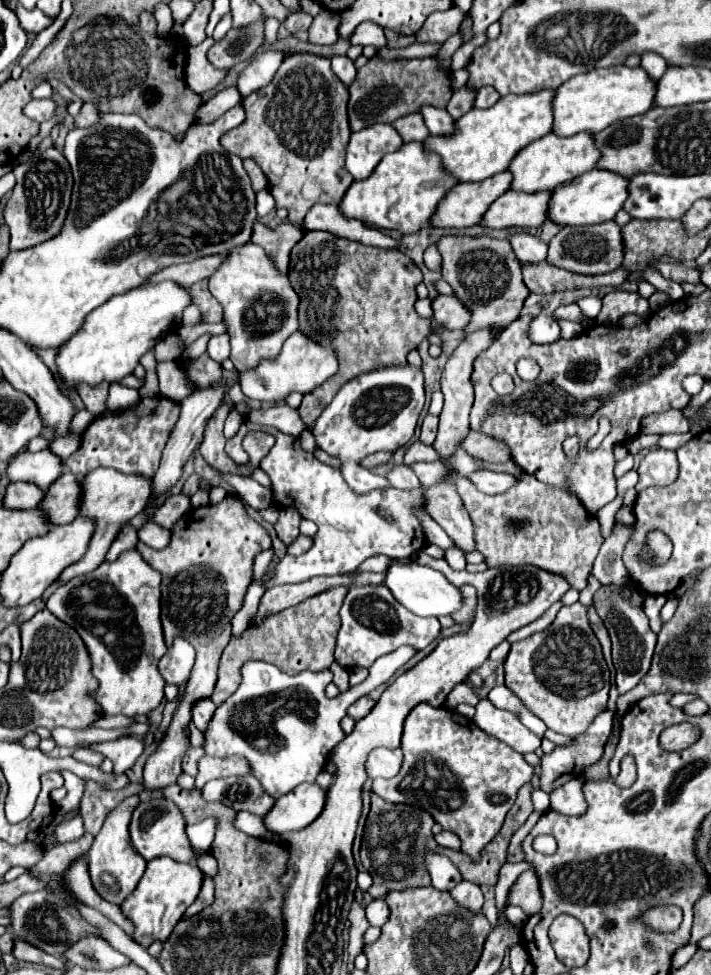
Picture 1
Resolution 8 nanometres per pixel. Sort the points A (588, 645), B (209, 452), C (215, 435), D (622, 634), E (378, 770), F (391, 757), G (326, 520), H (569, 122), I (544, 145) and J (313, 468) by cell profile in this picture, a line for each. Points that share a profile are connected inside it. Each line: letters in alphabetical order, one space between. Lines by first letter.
A
B C
D
E F
G J
H
I

